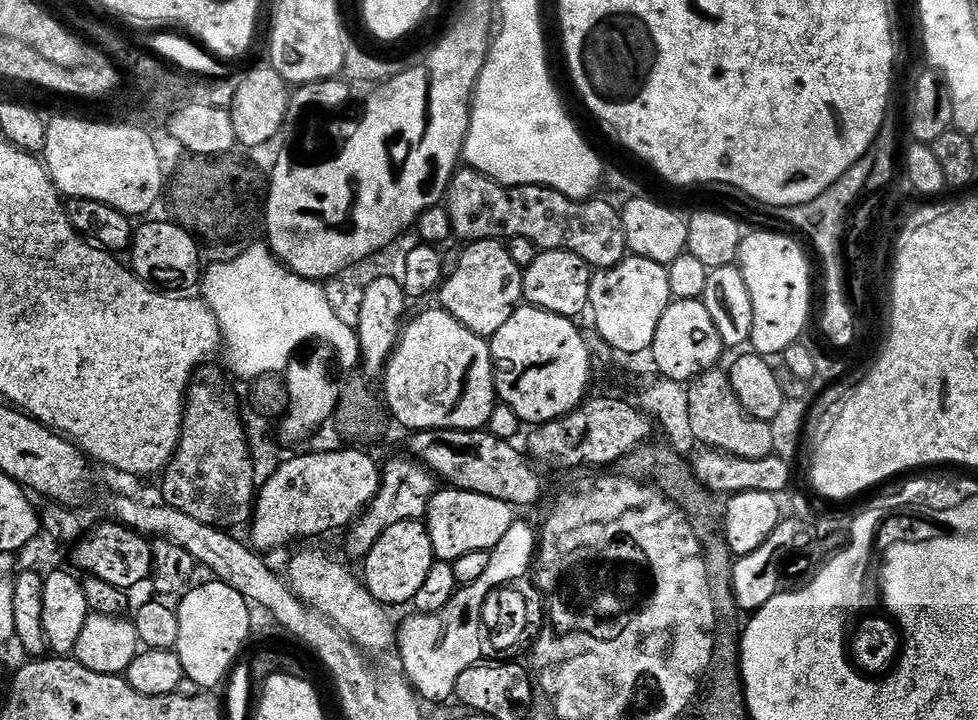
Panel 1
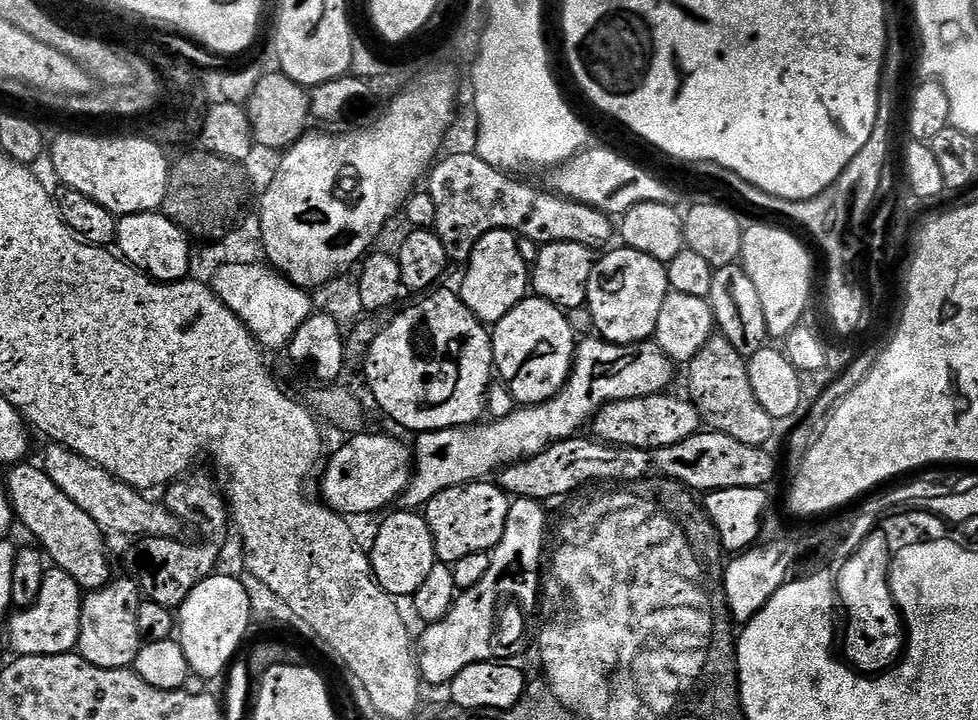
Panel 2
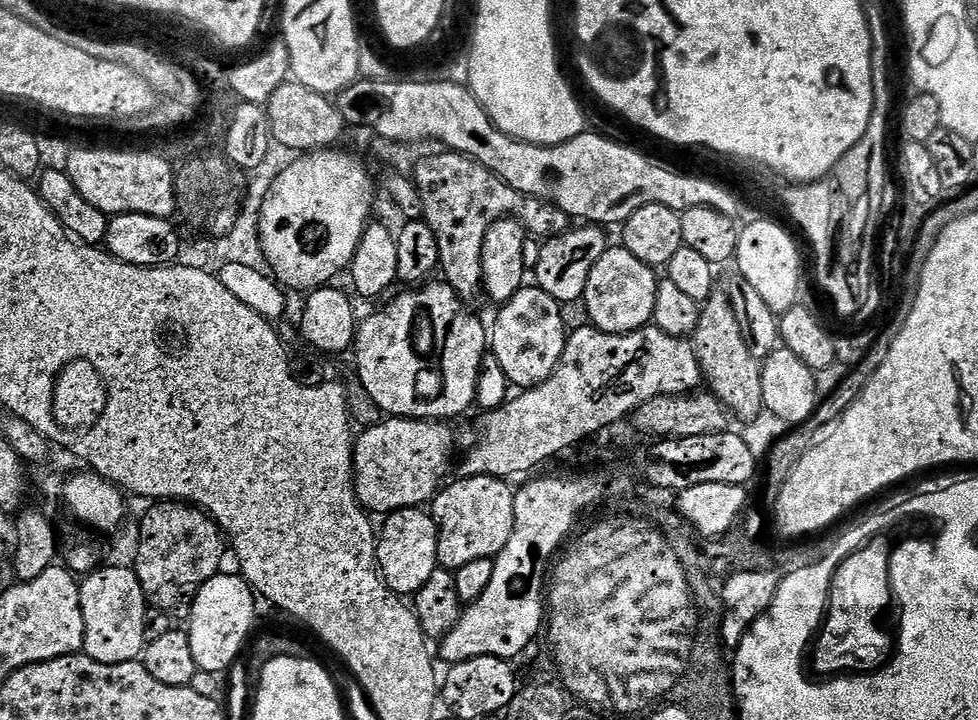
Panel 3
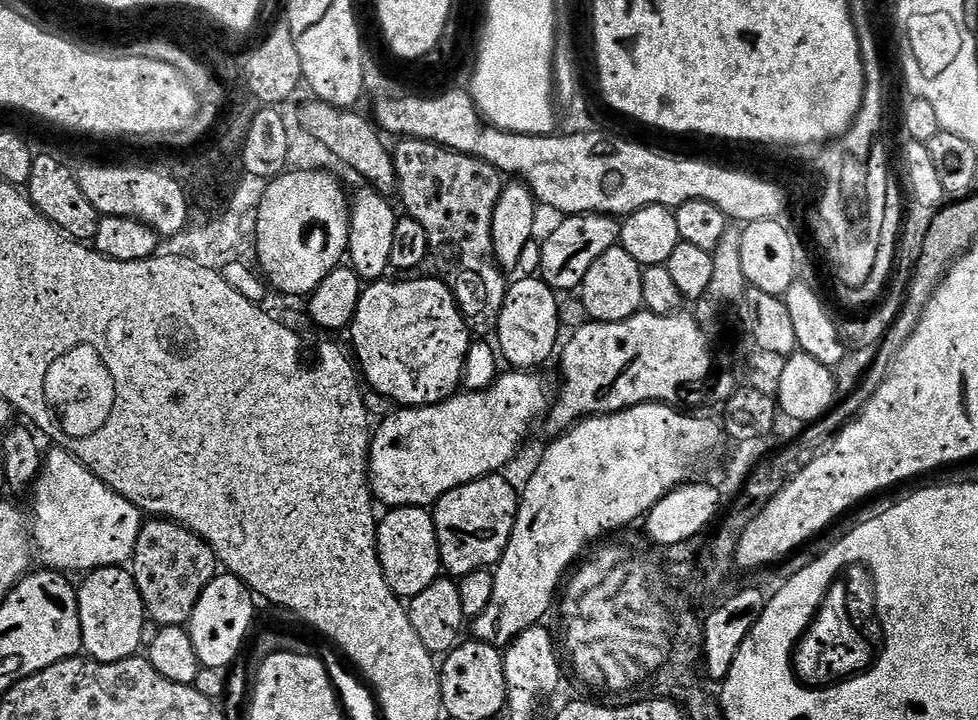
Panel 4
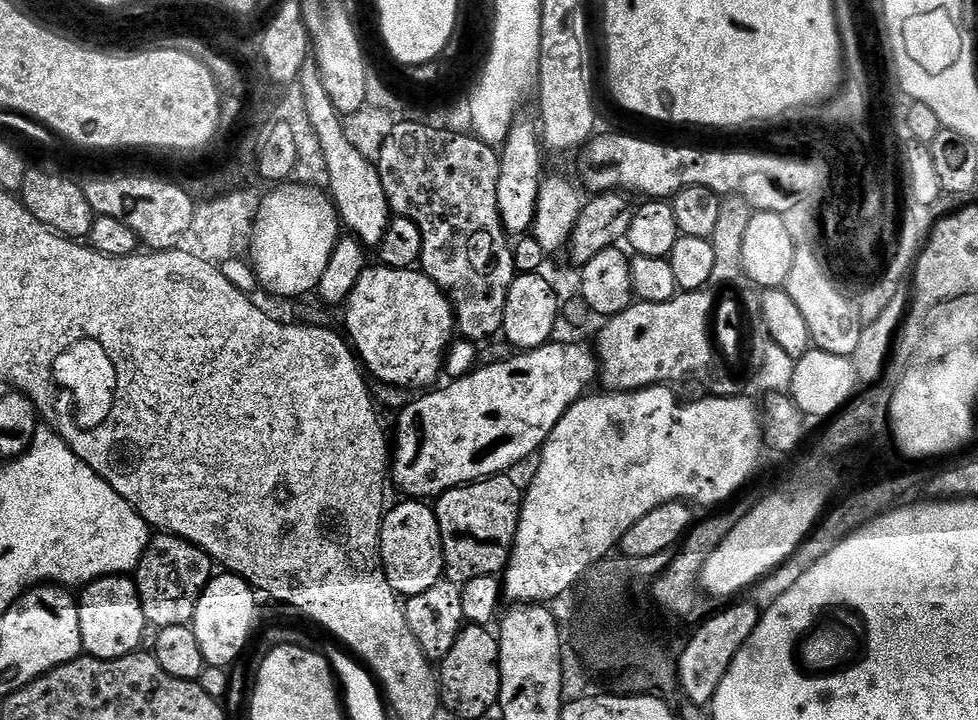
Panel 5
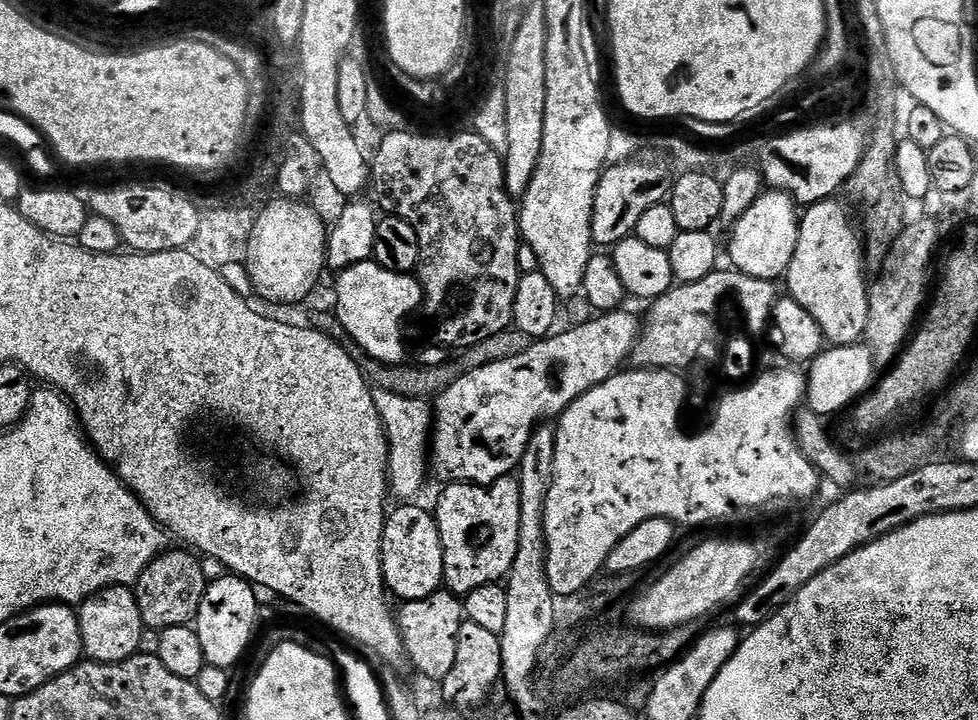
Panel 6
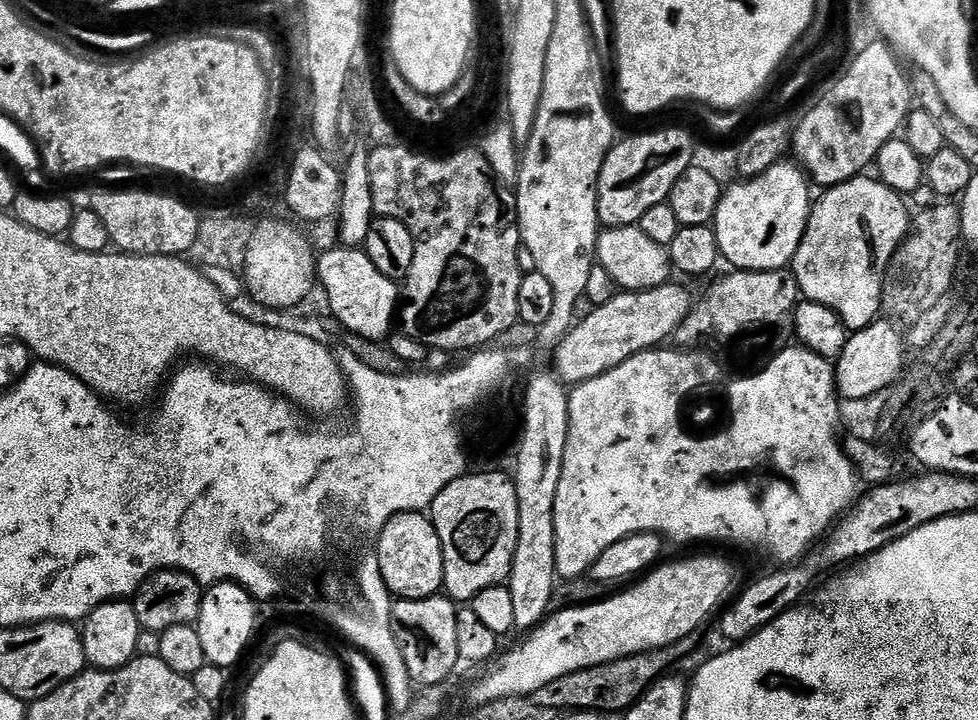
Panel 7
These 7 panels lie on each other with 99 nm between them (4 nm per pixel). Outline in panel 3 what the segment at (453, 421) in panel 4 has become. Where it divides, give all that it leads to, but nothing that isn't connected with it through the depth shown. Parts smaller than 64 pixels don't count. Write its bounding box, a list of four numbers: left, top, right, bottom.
[352,418,452,514]

